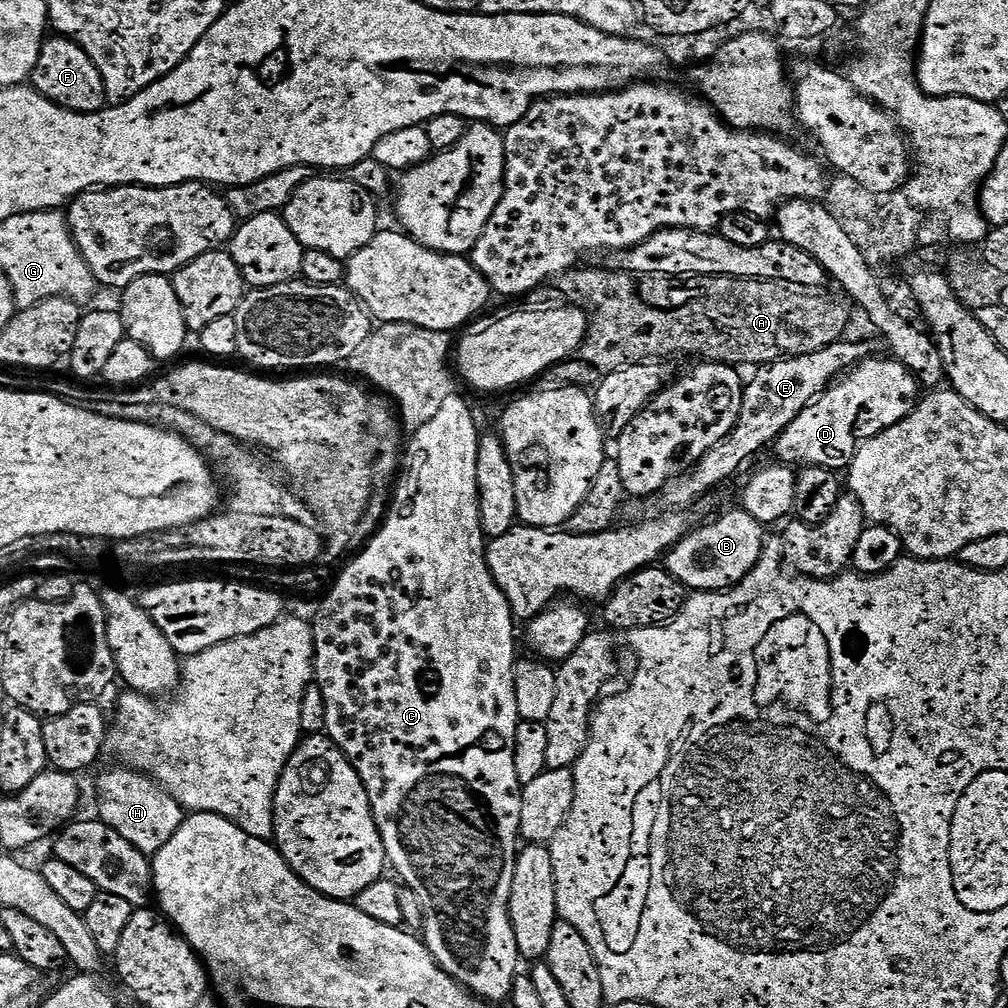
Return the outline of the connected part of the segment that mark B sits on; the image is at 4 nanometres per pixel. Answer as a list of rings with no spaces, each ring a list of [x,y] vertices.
[[[742,510],[728,512],[701,528],[685,531],[684,537],[668,551],[666,567],[679,584],[693,593],[727,592],[754,570],[766,543],[765,525],[758,523]]]

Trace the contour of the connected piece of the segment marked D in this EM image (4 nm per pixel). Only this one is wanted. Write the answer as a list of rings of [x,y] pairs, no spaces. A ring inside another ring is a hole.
[[[865,358],[839,377],[821,396],[800,411],[774,441],[775,459],[789,466],[847,469],[864,441],[902,422],[918,403],[918,385],[906,366],[896,360]]]

